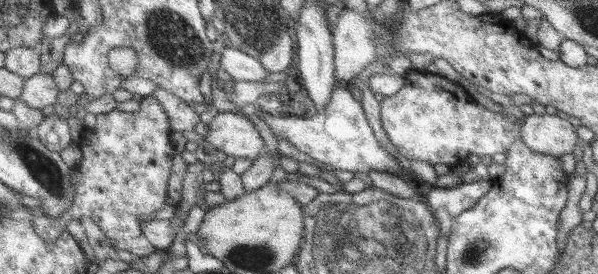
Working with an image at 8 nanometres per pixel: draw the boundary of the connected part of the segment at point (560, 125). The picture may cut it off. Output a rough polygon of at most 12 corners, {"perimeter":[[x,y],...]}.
{"perimeter":[[534,113],[521,120],[521,142],[557,157],[581,144],[567,119]]}

